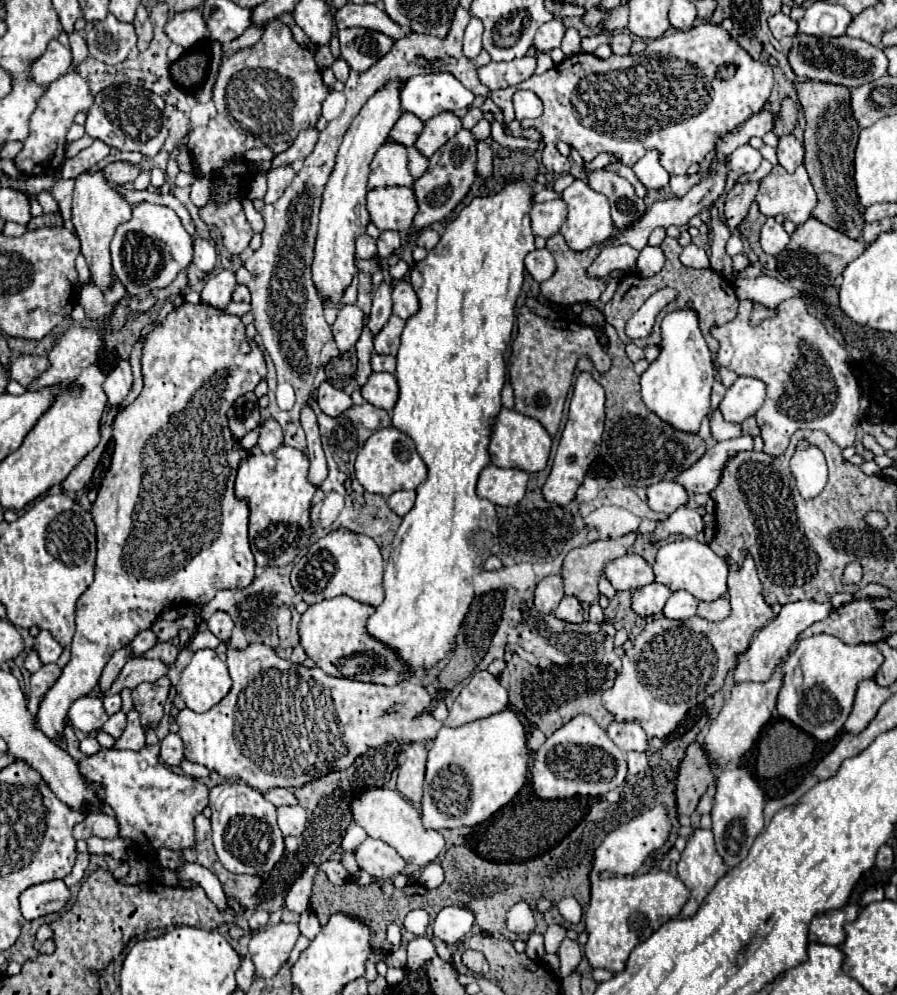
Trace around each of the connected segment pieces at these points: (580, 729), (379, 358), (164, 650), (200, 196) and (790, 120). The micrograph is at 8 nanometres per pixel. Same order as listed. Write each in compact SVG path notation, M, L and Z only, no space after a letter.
M575 716L553 732L539 748L531 769L534 792L543 800L573 796L603 796L623 786L627 774L625 754L613 744L607 732L591 716Z
M373 354L371 366L375 372L395 372L395 356L389 354Z
M163 642L163 644L155 644L151 650L147 650L147 652L143 654L143 658L151 658L151 660L159 658L159 660L165 662L167 666L171 666L171 664L175 662L175 656L179 654L179 650L181 650L181 646L175 646L175 644Z
M197 176L191 184L191 202L195 206L203 206L203 204L207 204L209 198L211 198L211 182Z
M785 96L783 102L781 102L781 110L775 118L775 126L773 126L773 132L777 136L785 136L787 132L793 132L797 124L797 106L795 106L795 100L791 96Z

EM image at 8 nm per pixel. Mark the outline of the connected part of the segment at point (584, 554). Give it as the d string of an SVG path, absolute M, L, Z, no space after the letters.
M627 534L627 536L621 536L619 540L597 540L597 542L591 542L587 546L571 550L565 556L563 570L561 570L561 578L565 584L565 596L575 596L579 602L587 602L587 604L597 602L599 600L597 582L599 582L599 576L603 574L607 562L613 562L613 560L625 556L629 552L629 548L633 546L635 536L637 534Z

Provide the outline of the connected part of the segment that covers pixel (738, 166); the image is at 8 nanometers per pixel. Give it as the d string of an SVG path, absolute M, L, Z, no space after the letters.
M743 144L739 146L733 154L731 154L731 162L729 162L729 168L739 176L739 174L747 174L747 172L755 172L761 164L763 156L759 150L755 150L753 146L749 144Z

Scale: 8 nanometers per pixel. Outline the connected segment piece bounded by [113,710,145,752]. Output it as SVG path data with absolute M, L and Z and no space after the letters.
M131 710L131 712L127 714L127 728L125 728L123 734L115 740L115 746L113 746L113 748L139 752L143 746L145 746L145 732L143 732L141 722L139 722L139 712Z

